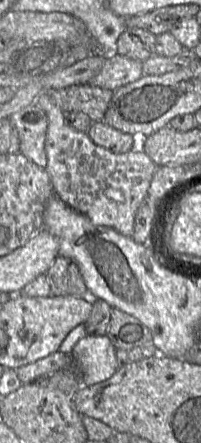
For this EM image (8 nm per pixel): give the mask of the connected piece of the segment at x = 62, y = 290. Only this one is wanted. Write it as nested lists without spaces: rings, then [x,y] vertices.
[[[58,255],[47,271],[47,279],[53,296],[88,296],[80,270],[70,258]]]

